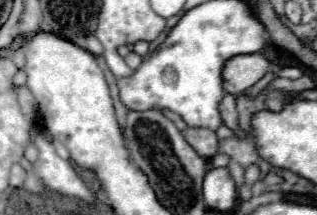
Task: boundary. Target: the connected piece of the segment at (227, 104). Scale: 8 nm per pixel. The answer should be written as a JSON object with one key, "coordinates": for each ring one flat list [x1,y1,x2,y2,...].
{"coordinates":[[225,93,221,103,219,103,219,113,221,113,221,119,225,125,229,125,233,131,237,131,237,109,235,109,235,97]]}

